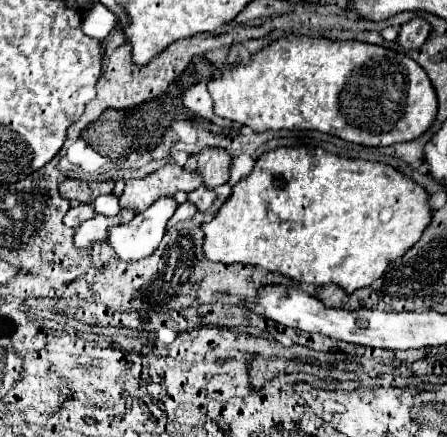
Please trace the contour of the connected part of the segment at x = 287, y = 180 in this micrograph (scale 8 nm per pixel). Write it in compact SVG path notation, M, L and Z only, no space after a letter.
M281 146L261 154L253 172L233 186L231 198L221 206L217 216L203 226L203 252L213 262L263 266L269 272L281 272L297 282L317 286L335 282L351 294L381 278L383 270L421 238L423 230L431 224L431 214L429 192L389 164L361 158L345 160L323 148Z

